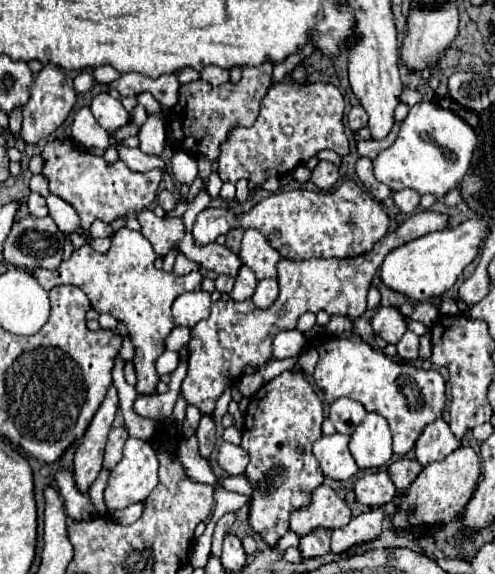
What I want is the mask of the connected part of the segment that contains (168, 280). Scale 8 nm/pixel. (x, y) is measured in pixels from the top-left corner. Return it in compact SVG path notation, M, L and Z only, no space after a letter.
M121 227L113 235L113 245L105 255L97 253L89 243L85 243L83 247L73 251L71 257L59 265L59 269L33 271L33 277L45 291L51 291L51 287L65 285L65 283L81 287L89 297L91 307L97 313L111 313L117 321L125 323L131 341L135 345L135 359L133 359L137 371L135 389L141 395L153 395L159 383L155 361L165 351L165 339L173 329L171 325L173 301L177 299L177 295L185 291L199 291L203 281L199 271L191 271L187 275L175 277L173 273L155 269L153 265L155 255L151 257L149 249L153 249L153 245L139 231L129 231L127 227Z

